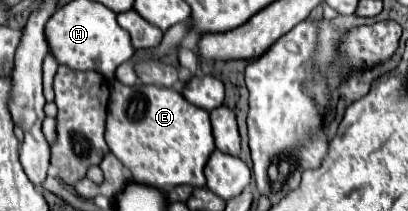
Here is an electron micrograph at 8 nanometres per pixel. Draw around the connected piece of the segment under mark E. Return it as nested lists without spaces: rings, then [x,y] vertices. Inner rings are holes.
[[[116,81],[110,89],[110,105],[108,105],[108,119],[106,119],[106,143],[110,151],[126,165],[132,173],[134,183],[166,189],[176,185],[192,185],[192,187],[204,187],[204,165],[214,151],[214,137],[210,129],[210,115],[208,111],[190,105],[176,89],[156,87],[156,85],[142,85],[136,83],[132,87],[122,85]]]

